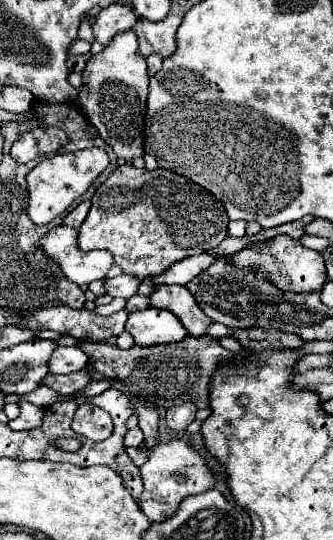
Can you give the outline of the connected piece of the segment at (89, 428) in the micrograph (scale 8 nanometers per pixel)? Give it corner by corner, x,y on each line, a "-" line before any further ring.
79,404
71,422
73,430
91,440
105,440
113,434
113,422
107,412
91,404

